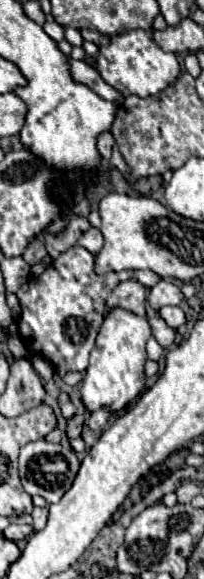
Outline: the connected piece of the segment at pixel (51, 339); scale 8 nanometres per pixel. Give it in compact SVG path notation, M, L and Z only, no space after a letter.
M71 247L65 253L61 253L57 259L53 259L53 263L45 265L43 273L37 275L33 281L27 281L21 285L21 289L17 291L17 299L21 303L21 313L17 317L17 327L19 327L19 335L23 339L23 343L33 351L33 353L41 353L43 357L47 357L53 365L57 375L63 379L65 373L69 371L85 371L89 365L89 353L93 349L99 325L103 323L103 315L105 315L105 301L109 297L109 293L113 291L113 287L123 281L123 279L137 279L139 283L143 283L147 289L151 289L161 277L149 269L143 271L123 271L123 273L105 273L105 275L97 275L93 271L93 255L89 251L85 251L83 247Z

